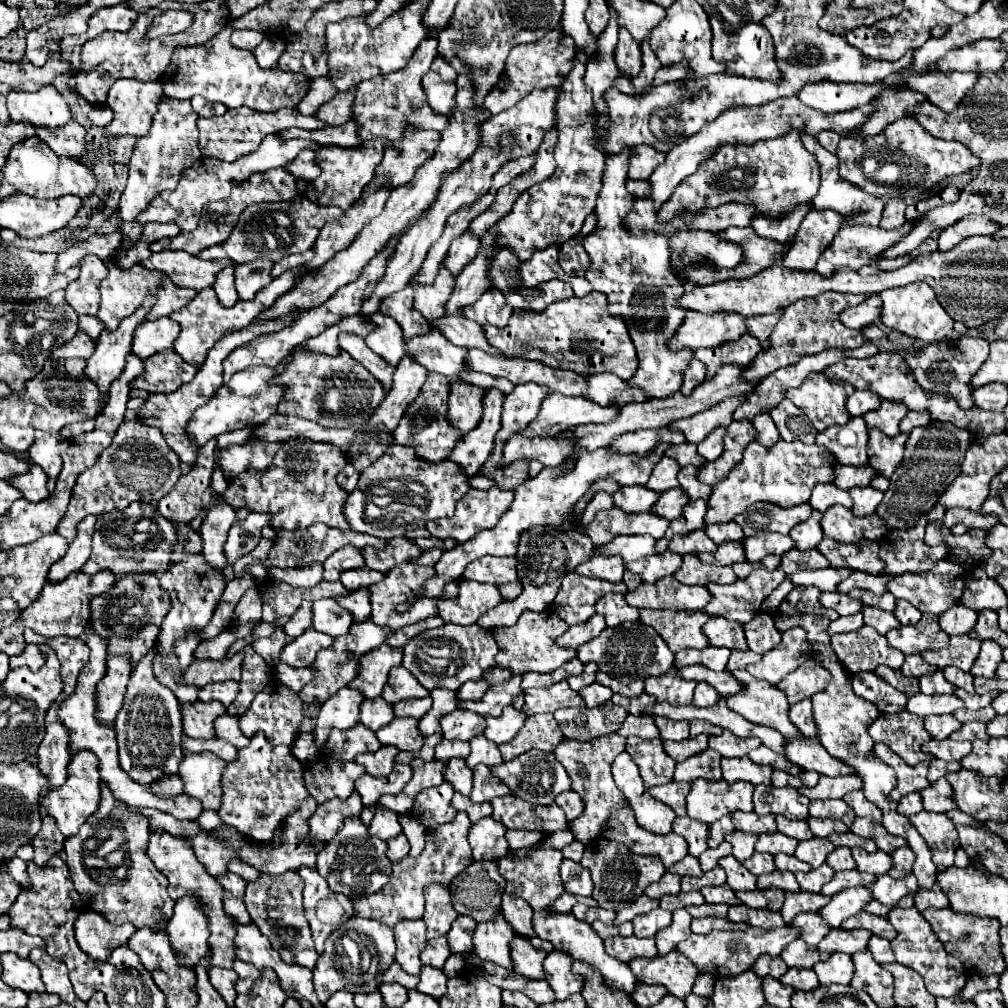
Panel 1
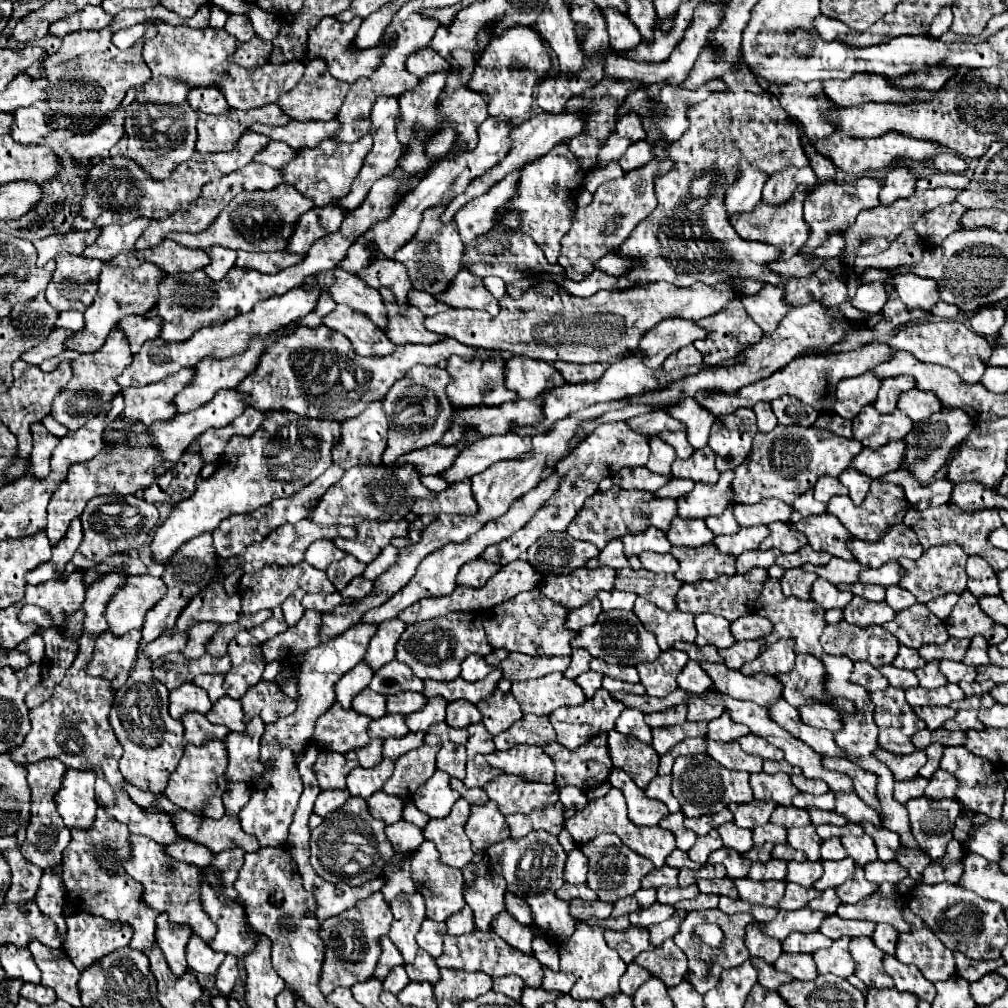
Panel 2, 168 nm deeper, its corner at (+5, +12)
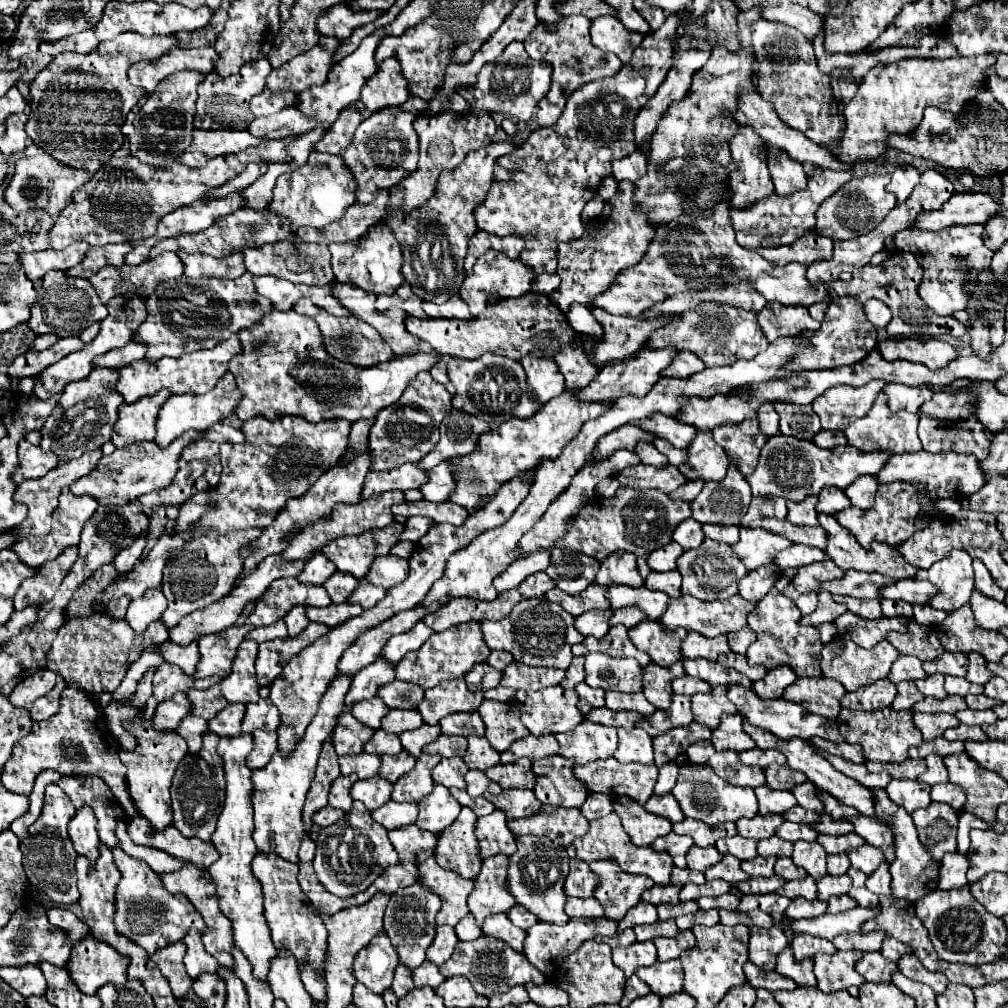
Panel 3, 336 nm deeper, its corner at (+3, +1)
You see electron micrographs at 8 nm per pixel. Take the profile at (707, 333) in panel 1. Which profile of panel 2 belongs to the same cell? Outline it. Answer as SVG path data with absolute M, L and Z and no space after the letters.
M664 319L656 327L652 327L646 335L642 335L638 347L630 353L640 353L646 359L646 367L660 369L664 359L674 351L692 345L696 339L704 339L708 335L706 329L700 329L688 319Z

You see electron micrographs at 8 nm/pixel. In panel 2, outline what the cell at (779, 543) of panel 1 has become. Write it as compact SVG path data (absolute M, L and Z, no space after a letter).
M776 521L776 523L770 523L770 535L762 541L760 549L762 551L778 549L782 553L792 553L792 551L802 549L804 545L808 545L808 539L806 535L802 535L802 531L794 529L788 523Z

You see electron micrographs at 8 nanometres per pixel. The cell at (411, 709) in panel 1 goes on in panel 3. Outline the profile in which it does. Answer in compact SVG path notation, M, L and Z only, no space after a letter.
M390 710L384 718L382 718L382 728L386 732L394 732L394 734L402 734L406 730L416 730L422 726L422 718L418 710Z

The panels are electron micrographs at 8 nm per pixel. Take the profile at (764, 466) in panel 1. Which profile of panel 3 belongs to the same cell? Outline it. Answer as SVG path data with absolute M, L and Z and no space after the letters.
M776 434L764 444L758 466L746 480L752 488L754 498L784 498L790 502L802 502L808 496L816 496L824 486L836 486L844 490L862 474L878 474L888 458L890 454L866 454L852 448L850 444L824 450L810 440L798 440L792 436Z

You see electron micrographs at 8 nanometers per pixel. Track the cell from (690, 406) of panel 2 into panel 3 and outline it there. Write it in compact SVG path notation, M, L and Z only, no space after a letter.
M654 414L652 418L646 418L644 422L640 422L640 426L644 426L644 430L652 430L652 434L668 440L676 448L688 448L688 444L698 434L696 426L684 424L678 418L664 418L662 414Z

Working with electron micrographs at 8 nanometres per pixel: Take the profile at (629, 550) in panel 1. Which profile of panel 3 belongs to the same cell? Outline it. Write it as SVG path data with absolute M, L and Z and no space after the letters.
M674 540L668 542L668 546L662 546L654 552L650 552L646 556L646 562L650 566L650 570L656 570L656 572L668 572L668 570L674 570L676 568L676 558L682 554L684 550L680 548L680 544L676 544Z

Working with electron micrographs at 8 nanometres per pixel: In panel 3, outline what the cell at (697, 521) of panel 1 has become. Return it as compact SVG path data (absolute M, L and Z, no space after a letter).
M730 464L724 482L706 482L692 506L692 518L702 524L740 526L740 514L744 516L750 506L750 486L740 476L736 466Z

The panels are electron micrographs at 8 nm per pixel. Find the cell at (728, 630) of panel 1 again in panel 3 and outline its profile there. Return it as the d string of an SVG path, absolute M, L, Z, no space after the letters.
M688 632L688 638L684 640L682 654L684 658L706 658L706 660L716 660L720 654L730 652L728 638L716 636L716 638L706 638L704 634L692 634Z

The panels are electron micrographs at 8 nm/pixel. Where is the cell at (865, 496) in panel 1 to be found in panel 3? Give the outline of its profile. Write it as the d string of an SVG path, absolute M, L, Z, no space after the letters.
M864 476L864 478L856 478L856 482L852 482L852 486L848 486L844 492L856 508L870 510L874 506L876 488L878 488L876 478L874 476Z

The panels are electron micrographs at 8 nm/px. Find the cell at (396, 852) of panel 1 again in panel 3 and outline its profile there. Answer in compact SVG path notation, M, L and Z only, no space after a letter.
M414 824L390 832L390 842L396 848L400 862L422 862L434 854L436 834Z

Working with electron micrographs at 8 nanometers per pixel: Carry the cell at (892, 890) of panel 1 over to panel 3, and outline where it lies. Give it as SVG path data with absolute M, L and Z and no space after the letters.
M884 862L884 864L880 864L880 866L868 876L866 888L868 888L870 892L878 894L878 896L882 896L882 894L892 894L890 882L892 882L892 876L888 874L888 864Z

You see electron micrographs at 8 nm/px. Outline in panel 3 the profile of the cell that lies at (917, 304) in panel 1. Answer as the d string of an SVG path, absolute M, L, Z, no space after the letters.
M966 224L966 226L948 226L948 230L900 230L896 234L896 248L908 250L916 258L924 258L924 280L920 282L920 298L924 304L934 310L938 316L950 316L954 310L966 308L966 274L968 270L982 270L992 260L992 250L982 244L982 226Z

